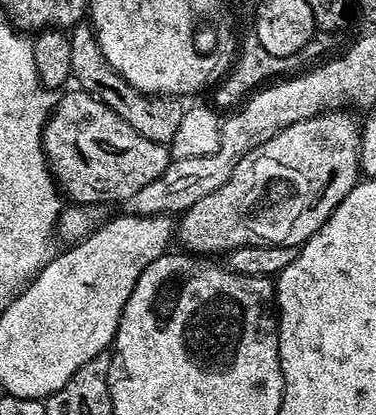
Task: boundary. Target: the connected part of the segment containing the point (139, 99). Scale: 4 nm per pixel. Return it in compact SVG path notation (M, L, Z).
M82 21L68 32L71 41L71 79L80 90L86 91L103 105L107 105L120 119L127 121L135 133L147 137L147 141L155 141L166 145L172 144L175 132L179 130L179 121L183 121L186 104L177 97L145 95L135 89L115 70L103 57L97 44L97 34L88 22Z

